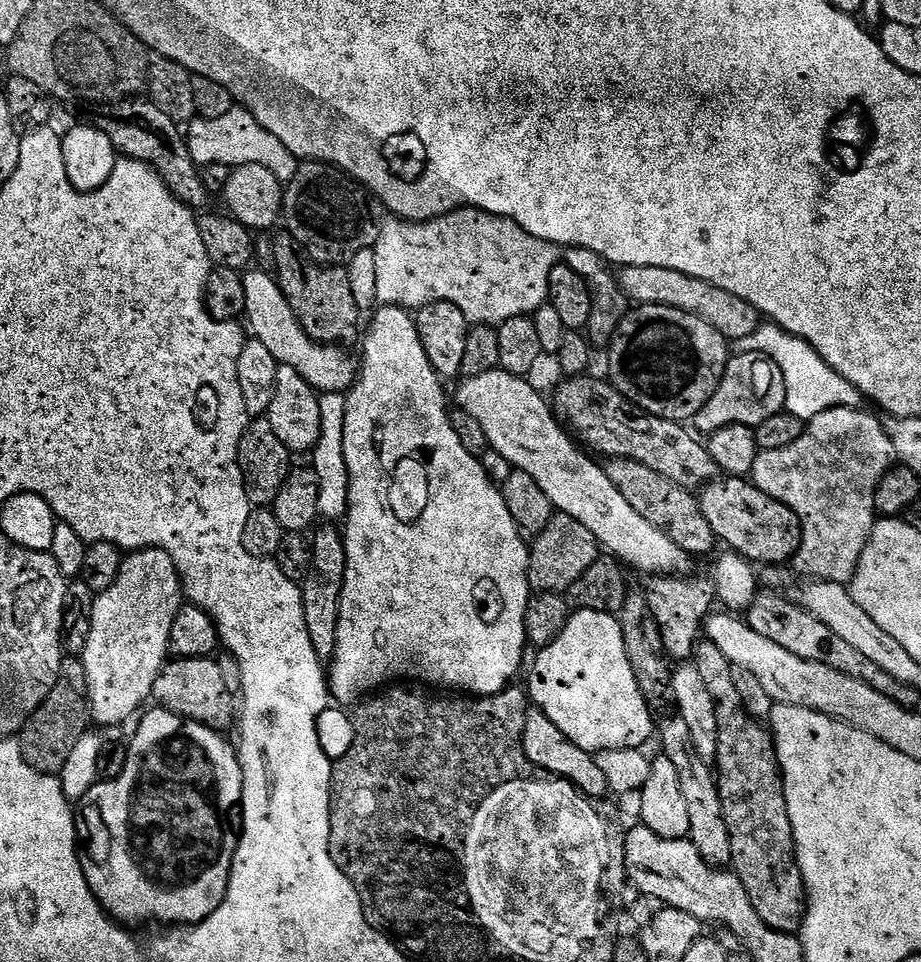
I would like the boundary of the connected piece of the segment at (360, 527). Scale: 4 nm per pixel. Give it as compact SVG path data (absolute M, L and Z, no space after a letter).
M380 306L375 309L372 318L372 325L369 328L367 325L366 335L362 340L364 364L362 360L358 379L346 396L344 449L346 470L350 474L348 515L342 528L346 546L346 582L340 595L338 642L330 661L330 696L337 705L355 705L393 682L416 682L412 680L421 680L436 688L453 688L456 691L453 693L471 694L476 698L493 696L495 692L509 687L511 680L508 679L519 670L520 663L524 660L524 648L528 644L526 610L530 599L530 548L518 534L518 526L514 526L510 510L506 510L503 491L486 474L483 463L466 452L462 438L458 438L455 433L451 424L449 397L448 400L444 397L444 388L440 385L443 384L442 377L434 370L434 366L430 366L430 358L426 358L426 346L422 346L415 315L407 308Z

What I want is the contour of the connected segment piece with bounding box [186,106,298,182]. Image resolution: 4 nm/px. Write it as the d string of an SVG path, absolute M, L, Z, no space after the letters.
M234 106L230 114L224 114L222 118L205 120L197 118L192 121L186 132L188 149L197 165L204 164L257 164L266 166L271 172L291 182L298 171L298 158L270 130L266 130L245 108Z

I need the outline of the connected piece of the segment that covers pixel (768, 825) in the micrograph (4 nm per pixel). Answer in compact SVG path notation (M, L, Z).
M704 638L694 649L694 667L702 674L702 683L716 707L716 758L714 771L716 785L722 798L722 814L726 818L726 830L730 830L730 850L732 851L731 871L742 882L750 906L758 910L758 918L779 932L799 933L808 913L808 891L804 889L804 879L800 873L802 867L796 860L796 843L792 833L790 814L786 806L784 793L784 776L780 773L780 759L776 753L776 741L769 729L745 710L742 698L738 698L738 686L734 686L732 673L734 666L710 642Z

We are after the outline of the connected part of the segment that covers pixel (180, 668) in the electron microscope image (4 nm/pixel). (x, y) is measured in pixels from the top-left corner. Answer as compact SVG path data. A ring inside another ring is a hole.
M216 658L169 659L154 682L151 699L167 712L217 730L228 730L231 724L233 727L238 716L237 701L226 690L225 676Z

